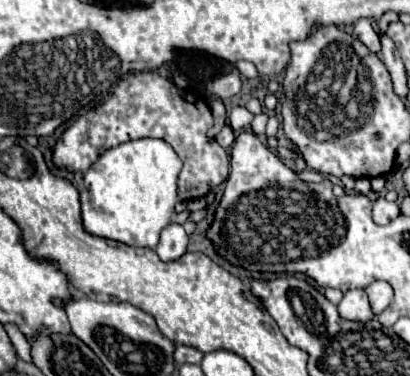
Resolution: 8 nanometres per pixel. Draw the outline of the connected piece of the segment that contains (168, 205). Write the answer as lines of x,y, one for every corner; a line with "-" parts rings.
139,138
125,144
119,144
105,154
85,172
85,188
81,192
81,216
83,226
89,234
123,242
135,248
155,248
159,242
159,234
165,226
169,226
173,208
177,202
177,176
181,172
181,160
175,150
155,138

